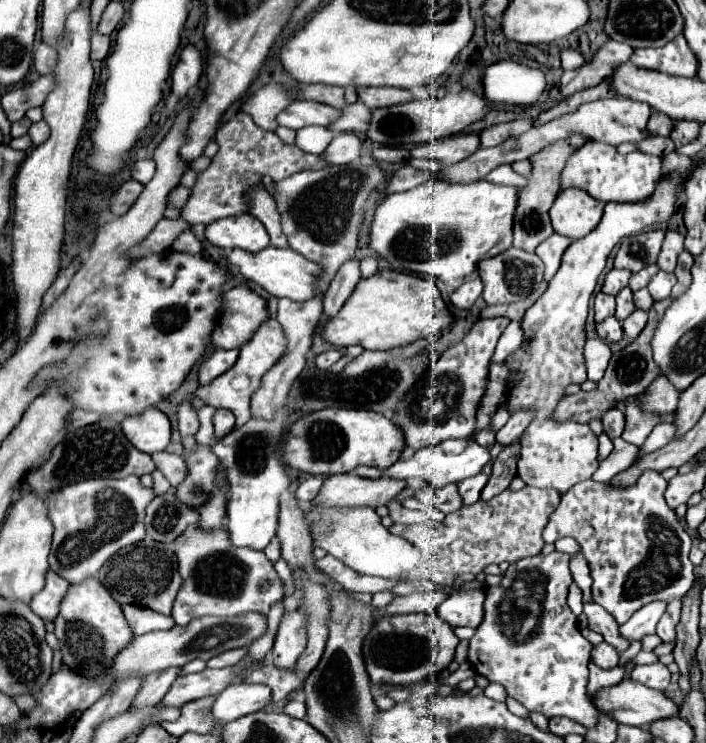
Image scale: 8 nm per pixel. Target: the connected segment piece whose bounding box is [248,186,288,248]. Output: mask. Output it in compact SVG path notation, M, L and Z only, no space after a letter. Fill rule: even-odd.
M254 186L254 190L250 192L250 210L248 214L256 216L258 220L262 220L262 224L266 226L268 234L270 234L270 244L278 246L278 248L286 248L286 234L282 232L282 220L280 220L280 212L276 208L274 198L264 190L264 186Z

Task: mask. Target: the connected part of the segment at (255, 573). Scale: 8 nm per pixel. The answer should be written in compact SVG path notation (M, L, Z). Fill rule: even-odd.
M188 528L178 540L176 540L176 556L180 564L180 576L184 580L182 590L178 592L178 598L174 600L172 618L178 626L186 626L192 618L200 616L234 616L244 612L260 612L266 614L272 602L278 602L284 598L284 584L280 576L276 574L272 562L264 556L260 550L238 550L230 546L230 540L226 538L226 530L218 530L218 534L202 534L198 528Z

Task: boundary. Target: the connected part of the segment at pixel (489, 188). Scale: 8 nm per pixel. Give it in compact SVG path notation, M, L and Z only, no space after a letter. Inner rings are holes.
M486 180L452 184L452 182L426 182L408 192L388 194L376 208L368 246L386 258L394 270L426 270L426 274L440 278L446 286L456 290L462 282L478 278L478 262L494 258L512 246L514 210L518 206L518 186L498 186Z

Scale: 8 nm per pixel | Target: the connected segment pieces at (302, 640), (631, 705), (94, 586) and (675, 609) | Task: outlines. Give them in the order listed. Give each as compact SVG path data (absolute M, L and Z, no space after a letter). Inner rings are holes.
M302 610L284 612L272 648L272 664L278 668L294 670L298 654L306 648L306 614Z
M626 678L614 686L608 686L608 688L602 688L600 692L596 692L592 696L592 702L598 710L606 712L614 722L618 724L630 724L630 726L646 726L650 722L656 722L656 720L662 720L662 718L668 718L668 716L674 716L678 714L678 706L666 698L664 692L658 692L658 690L650 690L638 682L634 682L632 678Z
M90 578L78 586L70 586L66 598L62 600L60 614L54 620L54 634L60 642L62 662L76 674L90 680L106 680L114 676L114 658L124 650L134 632L126 622L120 604L110 596L110 592L96 580Z
M680 600L668 602L668 610L660 618L658 630L656 630L656 634L662 638L662 642L674 642L676 640L676 626L680 622L680 608L682 608Z

